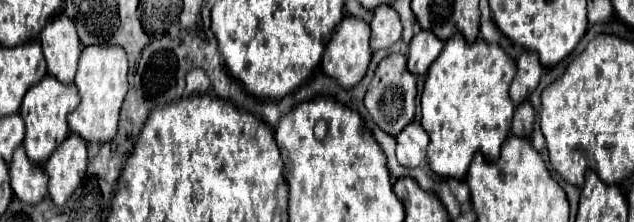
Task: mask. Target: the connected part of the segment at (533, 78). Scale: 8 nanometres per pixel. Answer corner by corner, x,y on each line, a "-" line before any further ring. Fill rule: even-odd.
523,52
521,58
517,60
517,74
509,88
509,96
515,106
519,106
531,96
531,92
539,84
541,72
543,72
543,66
539,64
539,58
535,56
535,52

